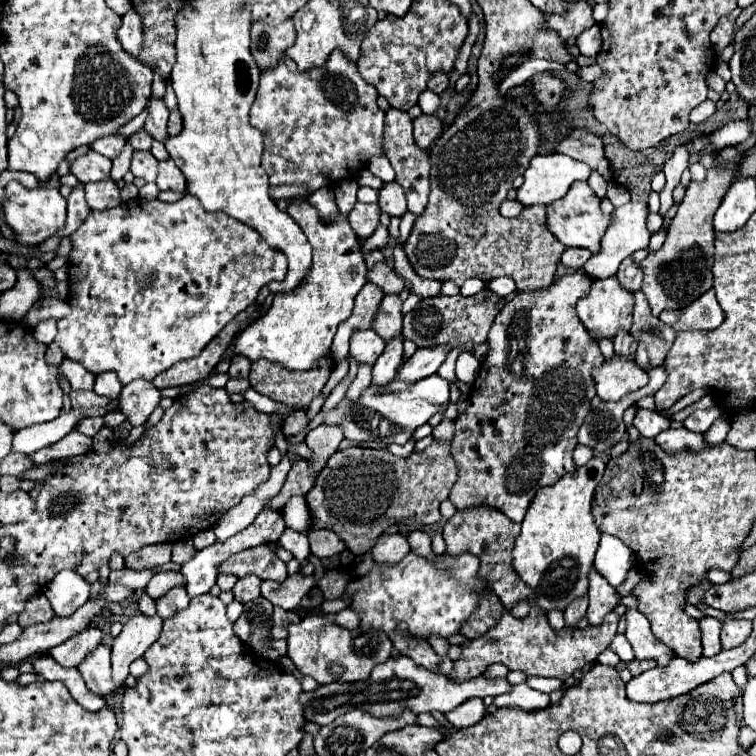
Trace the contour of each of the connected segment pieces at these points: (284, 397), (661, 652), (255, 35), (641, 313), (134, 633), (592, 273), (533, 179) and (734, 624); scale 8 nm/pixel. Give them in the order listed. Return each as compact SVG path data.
M329 357L311 371L287 371L269 361L255 361L251 369L251 387L289 407L307 407L315 395L321 393L331 373Z
M627 609L625 621L627 621L625 635L637 659L655 659L663 667L669 663L671 657L675 657L675 653L667 645L663 645L661 641L653 637L649 629L649 621L643 613L639 613L637 609Z
M293 21L279 25L253 23L251 27L251 55L261 71L275 69L283 53L295 43Z
M637 291L633 297L635 297L635 311L629 333L639 343L635 361L639 363L639 367L645 369L651 369L655 365L659 367L675 341L675 331L669 325L665 325L659 317L651 315L647 299L641 291Z
M139 613L139 615L131 617L123 625L123 631L119 633L119 637L115 637L113 655L111 655L113 683L117 685L115 693L121 693L123 681L129 675L131 661L141 657L147 651L147 647L151 647L157 641L157 637L161 633L161 623L163 621L157 615L145 617Z
M641 201L627 203L623 207L617 207L613 211L613 223L609 225L607 233L601 239L601 251L597 255L593 255L585 263L585 267L583 267L585 273L591 279L607 279L607 277L613 277L625 257L629 257L637 249L647 249L649 239L651 239L651 231L647 229L647 217L649 217L649 207L645 203L641 203Z
M535 155L525 171L525 183L517 189L517 201L529 205L549 205L561 199L575 181L587 181L591 167L569 155Z
M699 603L697 608L705 615L717 617L721 621L721 645L723 645L723 649L739 647L749 637L749 633L751 633L751 621L727 617L723 611L709 607L705 603Z

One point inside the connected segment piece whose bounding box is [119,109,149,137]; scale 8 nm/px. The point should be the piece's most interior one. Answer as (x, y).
(135, 124)

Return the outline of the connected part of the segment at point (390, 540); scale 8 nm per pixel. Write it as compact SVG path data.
M395 533L395 535L381 535L373 547L371 547L371 555L377 563L395 563L401 561L403 555L409 553L409 543L403 535Z

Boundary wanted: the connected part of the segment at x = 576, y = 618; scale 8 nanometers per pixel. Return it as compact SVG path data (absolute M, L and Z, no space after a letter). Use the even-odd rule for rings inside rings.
M587 597L583 599L577 599L575 603L571 603L565 611L565 627L567 629L575 629L577 623L585 617L585 611L587 611Z

